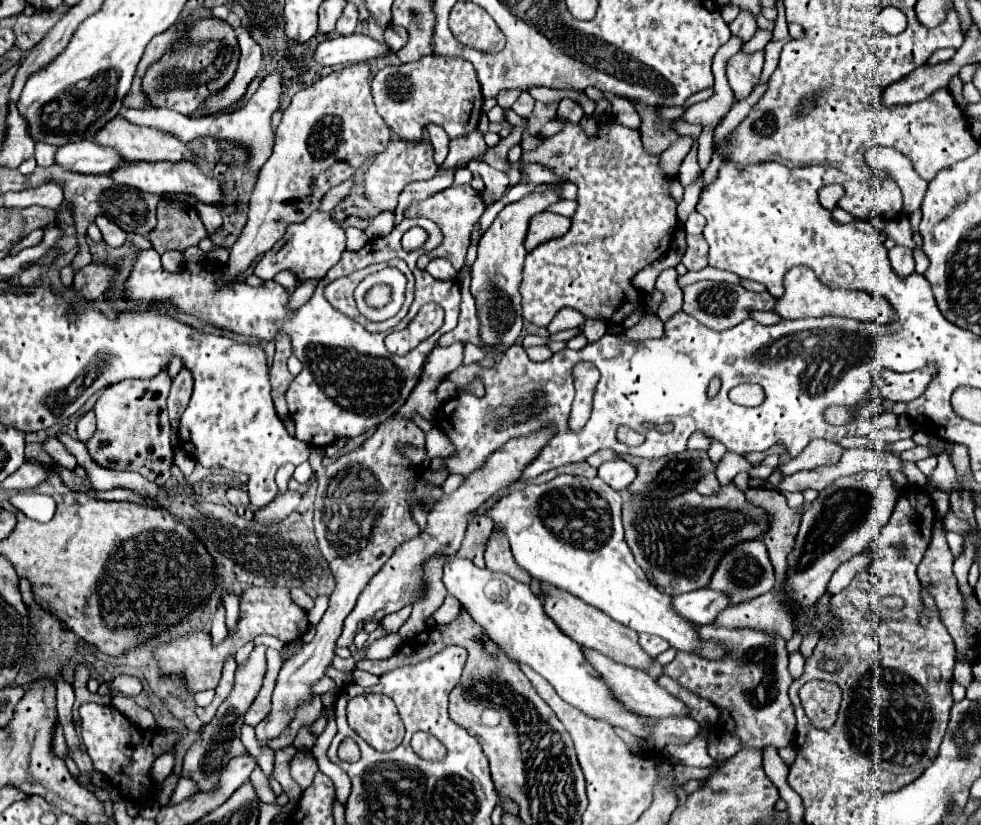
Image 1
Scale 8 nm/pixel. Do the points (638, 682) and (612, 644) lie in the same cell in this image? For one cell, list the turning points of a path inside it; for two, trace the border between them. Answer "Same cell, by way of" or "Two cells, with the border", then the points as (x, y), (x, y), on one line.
Two cells, with the border (583, 648), (598, 651), (601, 655), (607, 656), (609, 659), (621, 663), (621, 665), (648, 672)

